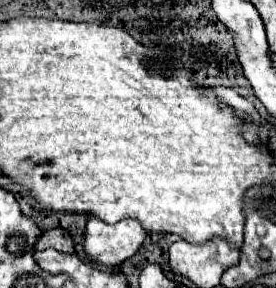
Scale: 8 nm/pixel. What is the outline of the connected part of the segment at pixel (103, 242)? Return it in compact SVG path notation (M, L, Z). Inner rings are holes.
M89 218L83 250L89 260L105 266L119 266L131 258L143 244L147 232L133 218L125 218L117 224L107 224L97 218Z

